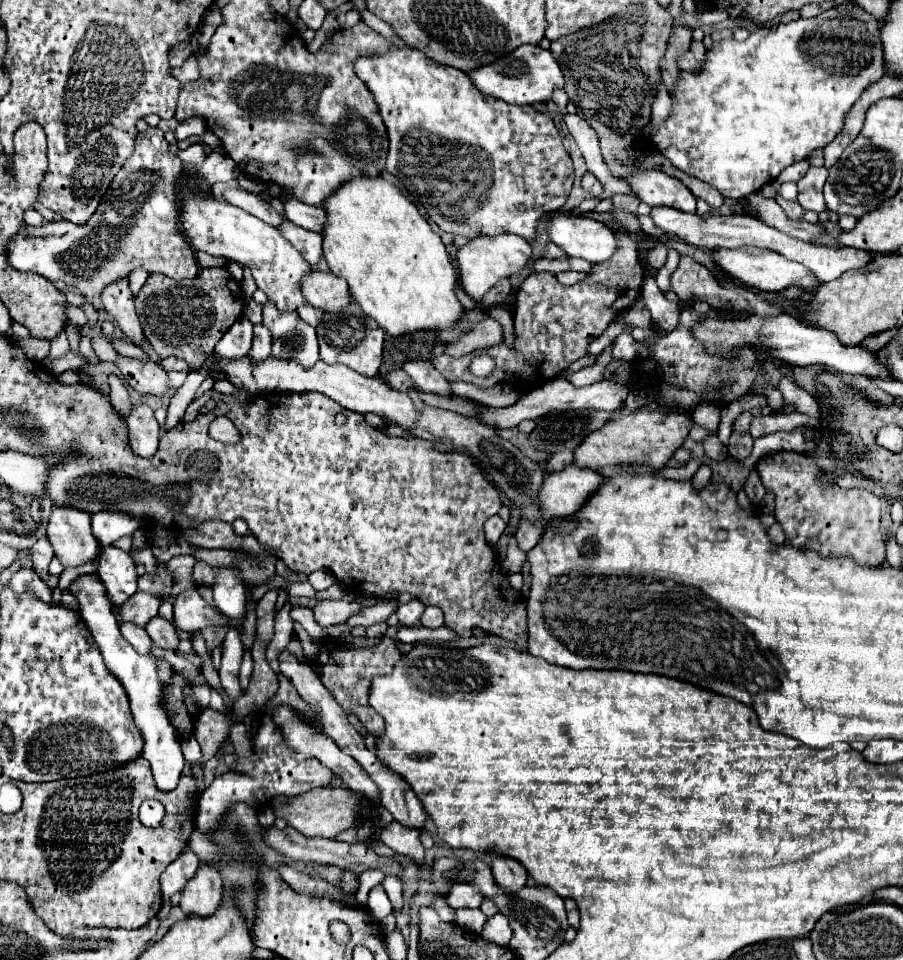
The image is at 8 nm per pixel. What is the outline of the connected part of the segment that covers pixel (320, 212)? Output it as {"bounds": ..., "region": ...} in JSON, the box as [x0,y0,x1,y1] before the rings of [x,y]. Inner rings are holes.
{"bounds":[285,198,327,232],"region":[[[289,198],[285,204],[285,216],[287,220],[291,220],[293,224],[305,228],[305,230],[313,230],[313,232],[323,232],[327,220],[327,212],[325,208],[317,208],[317,206],[307,206],[307,204],[301,204],[299,200],[295,198]]]}

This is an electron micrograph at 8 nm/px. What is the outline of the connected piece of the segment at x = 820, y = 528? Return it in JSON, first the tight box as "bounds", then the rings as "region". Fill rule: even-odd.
{"bounds":[757,452,885,566],"region":[[[775,452],[775,454],[767,454],[763,456],[759,462],[757,462],[757,472],[759,472],[759,478],[763,482],[763,486],[775,494],[775,520],[777,524],[783,528],[785,532],[785,544],[787,546],[793,546],[793,548],[799,548],[799,550],[813,550],[817,552],[819,556],[823,558],[851,558],[855,560],[859,566],[881,566],[883,560],[885,560],[885,542],[883,542],[883,536],[881,536],[881,530],[879,530],[879,520],[881,520],[881,500],[879,496],[875,496],[871,490],[845,490],[837,484],[823,484],[823,470],[815,464],[815,458],[809,456],[809,454],[799,454],[799,452]]]}

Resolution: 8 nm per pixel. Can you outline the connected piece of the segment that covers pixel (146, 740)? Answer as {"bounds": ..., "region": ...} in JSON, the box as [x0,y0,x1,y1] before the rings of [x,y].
{"bounds":[69,574,185,790],"region":[[[95,574],[79,576],[69,586],[69,590],[77,592],[77,600],[81,600],[81,618],[85,620],[91,636],[95,638],[95,642],[99,646],[107,670],[113,672],[113,676],[117,676],[117,680],[125,688],[125,694],[127,694],[129,704],[131,704],[133,720],[135,720],[137,728],[143,734],[143,754],[141,756],[151,764],[157,788],[173,790],[177,786],[177,782],[179,782],[185,758],[183,758],[183,752],[181,752],[181,740],[179,740],[177,732],[173,730],[173,724],[169,722],[169,716],[167,716],[167,712],[163,708],[161,688],[159,688],[155,664],[149,662],[147,658],[139,656],[133,650],[133,646],[121,636],[119,624],[117,624],[117,620],[113,620],[111,602],[109,602],[109,598],[105,594],[103,584],[99,582],[99,578]]]}

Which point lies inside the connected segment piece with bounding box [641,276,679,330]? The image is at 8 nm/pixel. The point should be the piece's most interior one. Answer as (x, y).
(664, 313)

